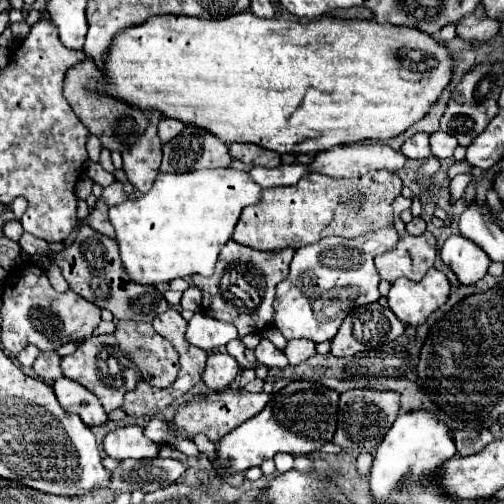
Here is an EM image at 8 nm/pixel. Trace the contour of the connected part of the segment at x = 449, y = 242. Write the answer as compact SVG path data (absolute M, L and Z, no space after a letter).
M450 235L440 249L440 257L456 273L462 285L480 281L492 263L490 257L478 245L474 245L474 241L462 235Z

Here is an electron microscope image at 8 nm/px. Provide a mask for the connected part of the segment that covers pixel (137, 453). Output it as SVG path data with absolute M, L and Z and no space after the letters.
M128 425L128 427L118 427L110 431L102 439L104 451L108 457L124 461L124 459L144 459L144 457L154 457L158 455L158 445L152 443L144 433L142 427Z

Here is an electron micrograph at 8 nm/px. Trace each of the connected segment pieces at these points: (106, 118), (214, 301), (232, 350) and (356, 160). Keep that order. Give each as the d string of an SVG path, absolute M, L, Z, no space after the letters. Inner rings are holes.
M90 59L74 65L68 71L66 81L64 81L64 97L66 97L66 101L70 103L70 107L78 115L78 119L88 127L88 131L100 139L104 149L126 151L130 145L134 145L138 141L138 137L142 137L142 133L150 125L146 115L142 111L138 111L136 107L130 107L130 105L122 103L122 101L116 101L114 97L90 93L86 89L88 79L98 79L98 67Z
M228 241L222 251L220 251L220 257L218 257L218 263L216 263L216 271L212 277L198 277L198 275L192 275L192 285L196 285L200 291L202 291L202 311L208 313L210 317L214 319L220 319L220 321L228 321L232 325L236 325L238 329L238 335L244 337L248 333L260 333L262 329L266 329L270 323L272 323L272 317L274 317L274 289L276 289L276 283L282 281L288 273L288 267L290 267L290 261L292 261L292 255L294 255L294 249L280 249L280 251L256 251L256 249L250 249L250 247L244 247L244 245L238 245L236 241ZM226 273L232 273L232 277L236 277L236 283L234 285L246 285L246 301L242 299L234 299L234 301L228 301L224 299L224 291L222 291L222 277Z
M234 339L234 341L230 341L230 345L226 345L226 349L228 349L228 353L232 355L232 357L236 357L236 361L240 363L245 369L250 369L250 368L258 368L261 364L256 362L254 366L251 366L249 362L246 360L244 349L244 343L240 341L240 339Z
M344 145L344 147L332 147L330 151L322 151L316 153L312 163L308 165L310 173L324 173L328 177L356 177L356 175L364 175L370 171L378 171L378 169L386 169L386 171L398 171L406 165L406 157L402 157L402 153L394 151L392 147L386 145Z

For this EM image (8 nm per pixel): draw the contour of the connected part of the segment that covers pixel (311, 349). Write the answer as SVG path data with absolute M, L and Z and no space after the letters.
M292 339L284 347L284 355L288 357L288 361L302 363L302 361L316 355L316 345L312 341L306 341L306 339Z

